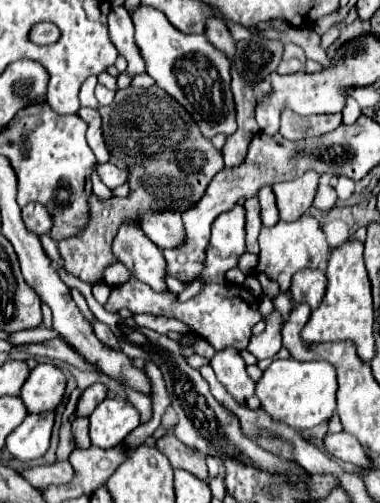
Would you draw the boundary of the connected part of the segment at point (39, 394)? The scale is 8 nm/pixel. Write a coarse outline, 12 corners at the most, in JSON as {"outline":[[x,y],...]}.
{"outline":[[51,363],[37,365],[21,389],[29,413],[53,411],[67,379]]}

